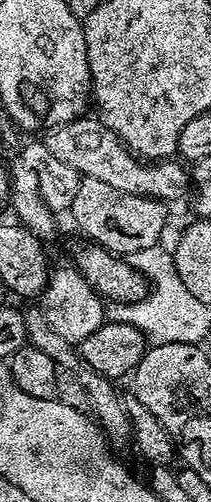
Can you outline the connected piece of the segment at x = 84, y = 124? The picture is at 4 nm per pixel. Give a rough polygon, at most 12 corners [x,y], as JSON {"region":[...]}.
{"region":[[97,116],[45,135],[48,152],[120,192],[173,204],[181,161],[131,154]]}

